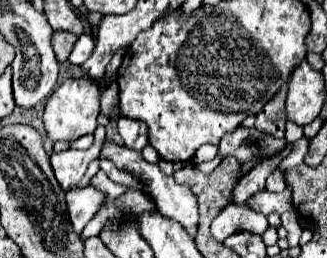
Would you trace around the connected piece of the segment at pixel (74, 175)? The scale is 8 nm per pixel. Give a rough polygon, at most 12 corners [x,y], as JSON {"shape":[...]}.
{"shape":[[105,126],[95,130],[87,150],[51,154],[51,166],[63,190],[83,178],[89,162],[101,156]]}

